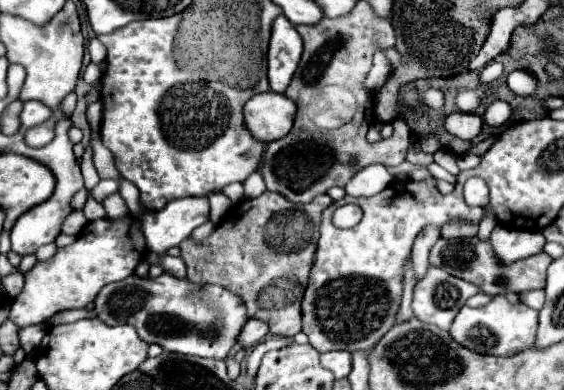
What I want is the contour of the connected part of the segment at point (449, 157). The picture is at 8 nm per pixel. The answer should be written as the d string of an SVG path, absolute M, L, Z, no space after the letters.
M438 150L434 154L434 162L440 164L444 170L448 170L454 176L460 174L460 168L456 166L456 154L450 154L450 150Z

